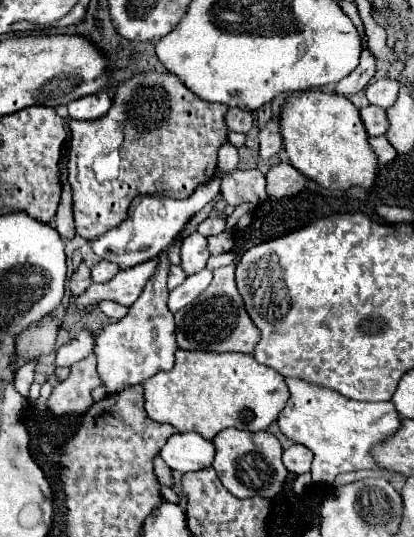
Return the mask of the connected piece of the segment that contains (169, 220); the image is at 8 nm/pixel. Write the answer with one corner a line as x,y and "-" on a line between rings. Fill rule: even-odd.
214,177
210,183
198,187
194,195
188,199
170,199
160,195
142,195
136,201
132,201
128,209
128,217
102,237
92,241
92,249
100,259
108,259
116,263
120,269
130,269
134,265
146,263
148,259
158,257
166,247
174,243
174,239
180,235
184,225
198,213
206,203
216,199
220,193
220,181

